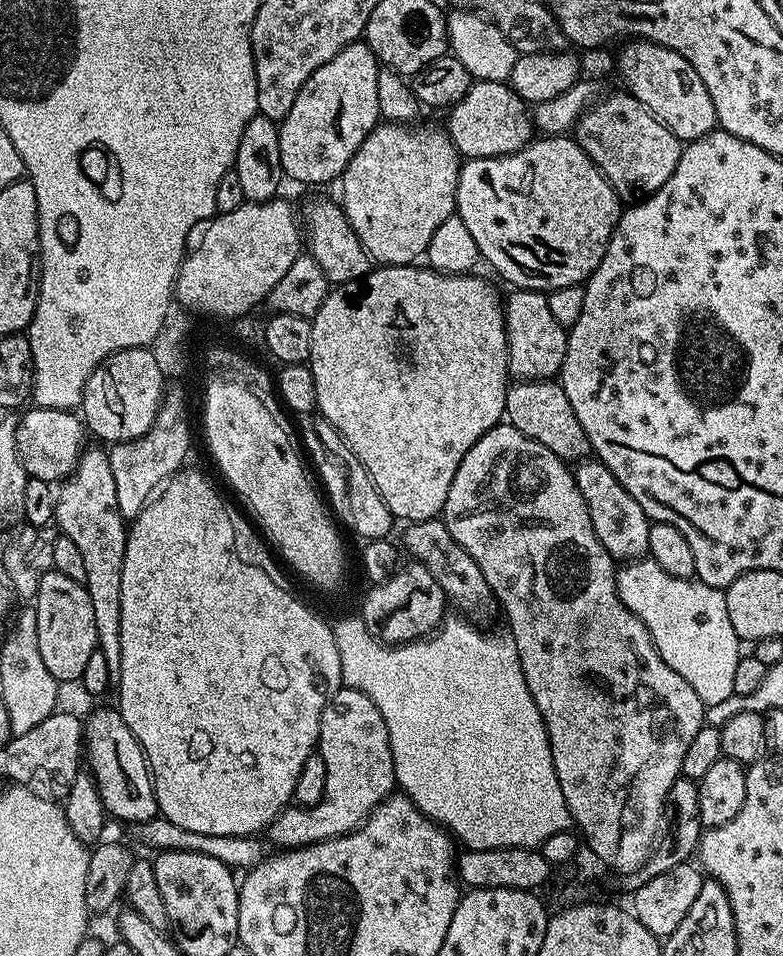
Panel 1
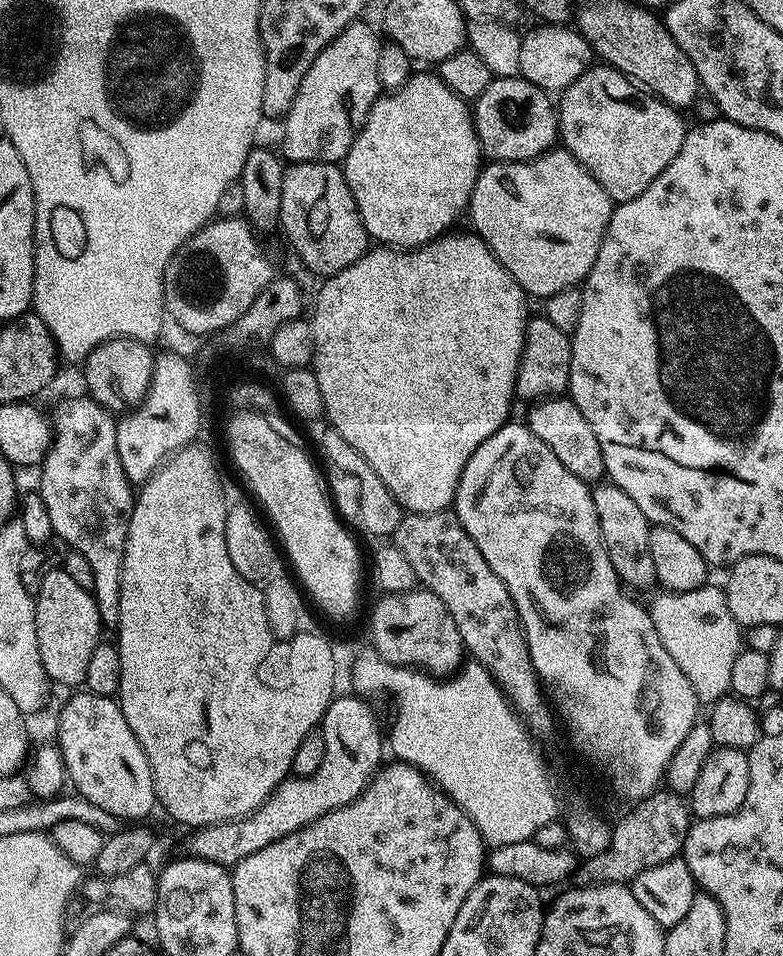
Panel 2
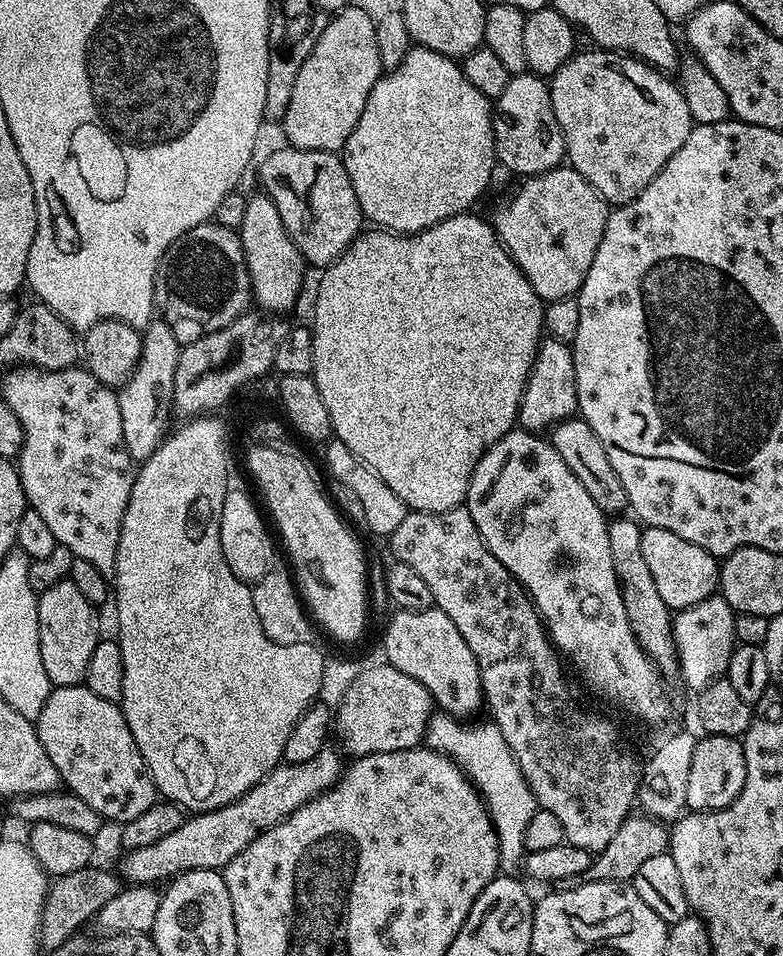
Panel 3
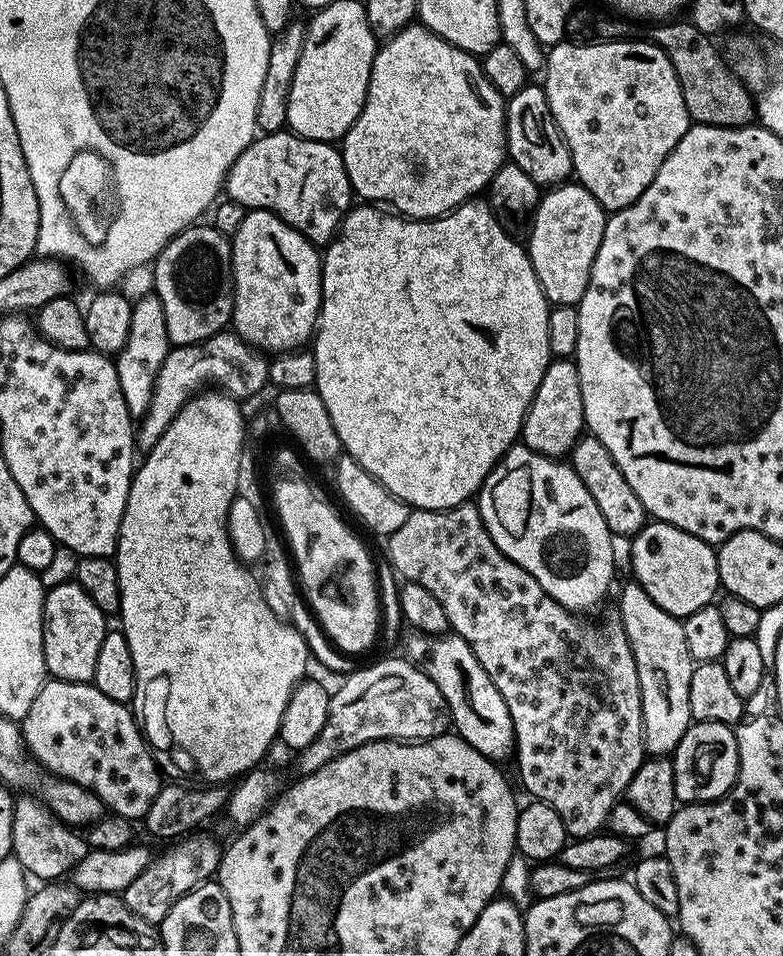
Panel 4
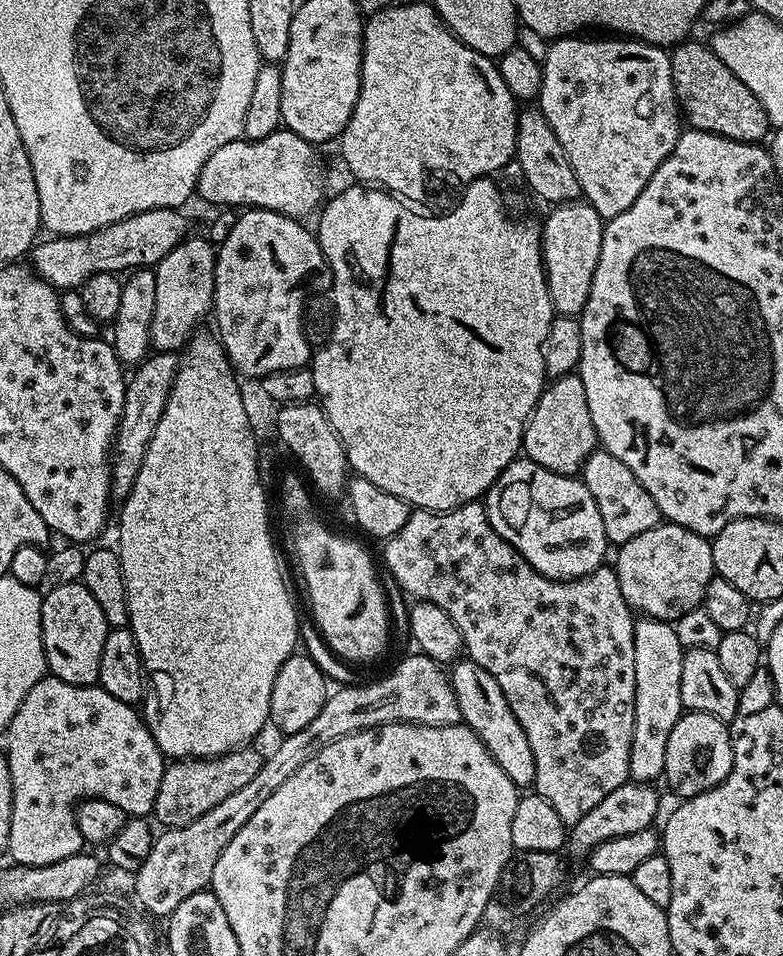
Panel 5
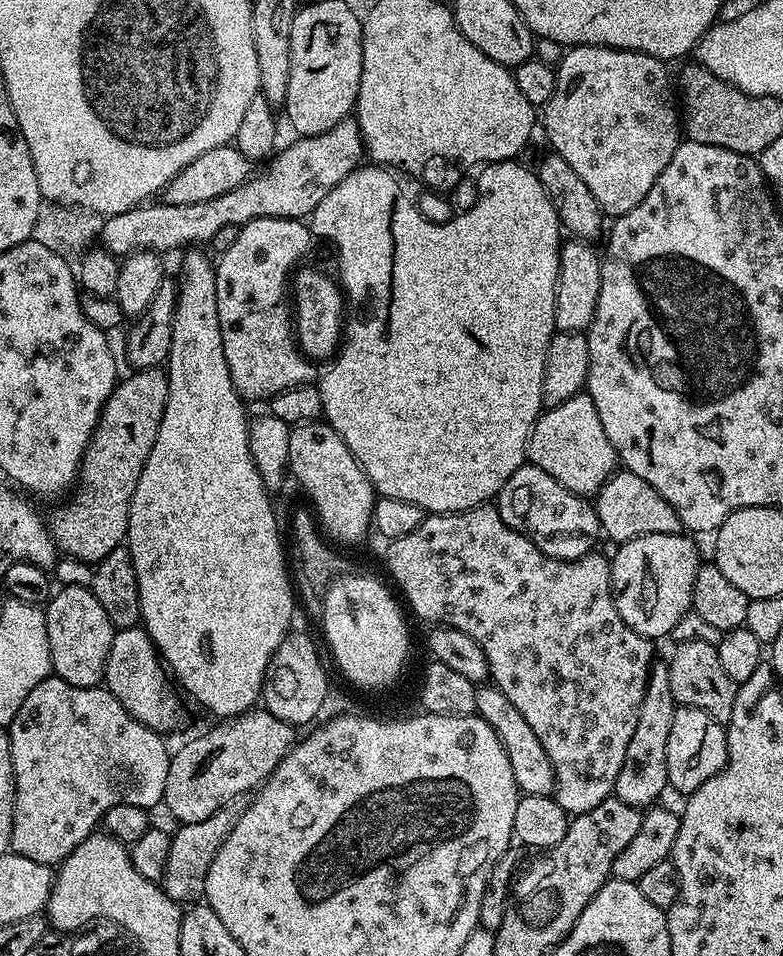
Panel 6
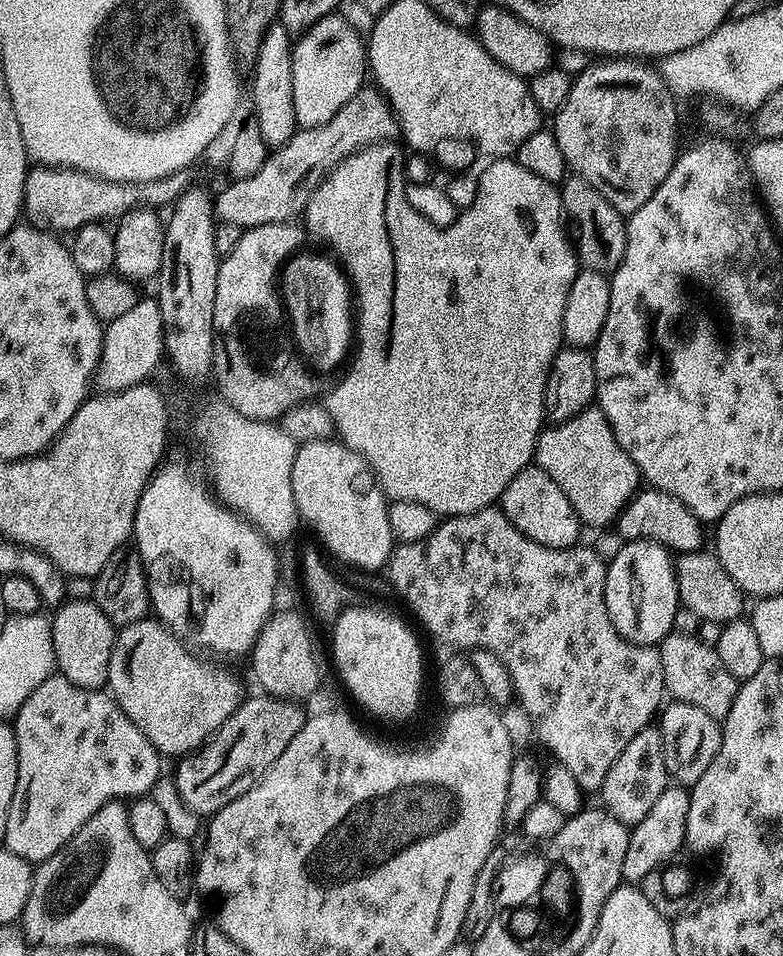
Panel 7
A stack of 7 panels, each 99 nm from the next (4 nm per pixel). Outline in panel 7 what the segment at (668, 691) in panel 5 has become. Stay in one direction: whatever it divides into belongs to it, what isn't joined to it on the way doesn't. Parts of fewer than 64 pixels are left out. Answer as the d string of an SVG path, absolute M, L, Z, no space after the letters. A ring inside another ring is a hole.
M649 726L638 730L638 734L630 738L626 750L618 754L618 762L610 766L610 774L606 774L598 796L604 799L602 804L609 814L618 818L618 822L631 826L646 818L658 794L662 794L662 790L669 787L669 784L670 777L662 754L662 734L659 727Z

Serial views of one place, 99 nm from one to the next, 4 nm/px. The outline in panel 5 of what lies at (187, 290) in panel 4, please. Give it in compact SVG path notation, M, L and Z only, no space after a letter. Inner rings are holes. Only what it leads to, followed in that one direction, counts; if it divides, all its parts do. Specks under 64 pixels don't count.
M203 235L194 236L185 238L154 265L154 322L150 324L150 338L156 352L179 353L200 326L196 324L214 312L217 249Z

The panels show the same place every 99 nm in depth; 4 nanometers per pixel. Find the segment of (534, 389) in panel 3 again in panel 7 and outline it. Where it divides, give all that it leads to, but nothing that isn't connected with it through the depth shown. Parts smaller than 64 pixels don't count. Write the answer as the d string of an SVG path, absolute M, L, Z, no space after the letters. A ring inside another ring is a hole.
M599 406L582 410L561 424L545 427L536 440L534 464L558 482L558 490L570 498L570 506L574 506L581 525L587 527L589 524L592 528L604 528L608 523L609 527L642 488L638 466L622 450Z

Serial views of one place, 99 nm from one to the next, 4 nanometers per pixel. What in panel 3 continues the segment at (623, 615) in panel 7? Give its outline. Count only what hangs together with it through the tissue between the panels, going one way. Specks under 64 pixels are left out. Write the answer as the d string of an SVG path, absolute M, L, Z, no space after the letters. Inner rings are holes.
M645 527L642 531L642 555L646 558L646 567L654 578L658 594L668 608L689 608L717 591L720 583L717 557L702 550L702 546L694 546L694 542L686 542L686 538L678 538L678 534L670 530Z

